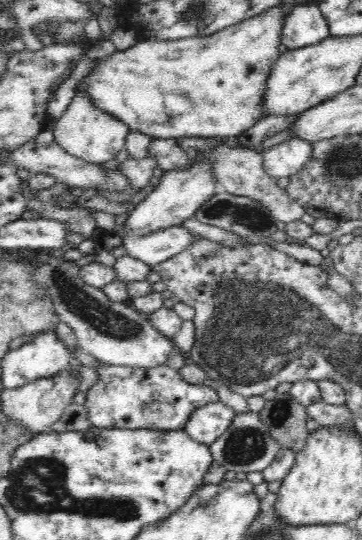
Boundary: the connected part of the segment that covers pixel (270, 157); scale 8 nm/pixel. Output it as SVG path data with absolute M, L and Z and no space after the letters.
M290 138L262 152L263 168L276 179L299 173L310 161L313 144Z

